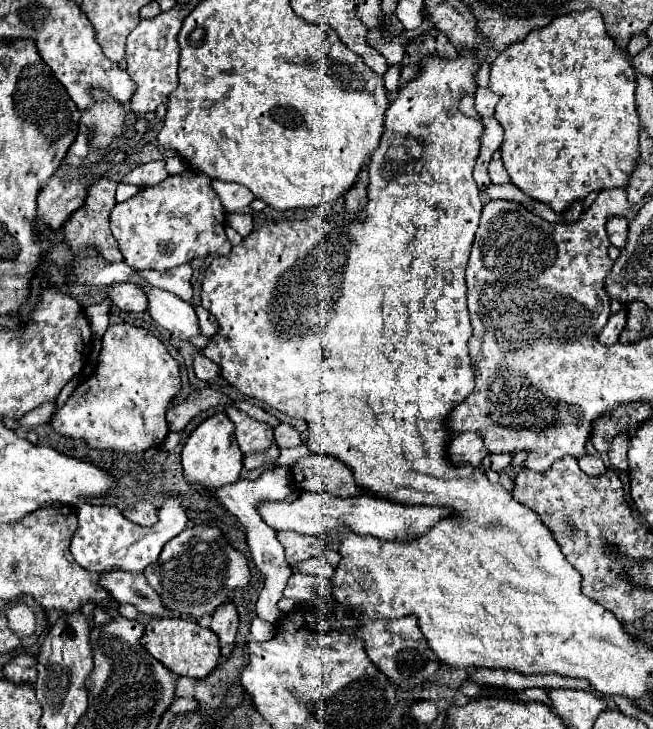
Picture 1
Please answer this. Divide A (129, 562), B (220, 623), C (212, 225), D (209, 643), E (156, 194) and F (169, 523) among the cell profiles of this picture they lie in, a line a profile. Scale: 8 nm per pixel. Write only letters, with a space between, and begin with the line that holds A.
A F
B
C E
D

